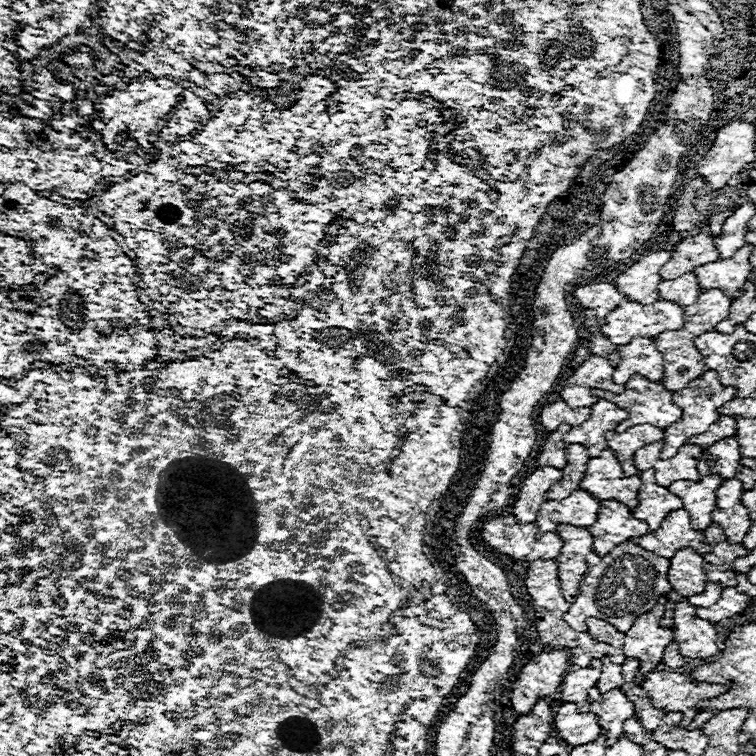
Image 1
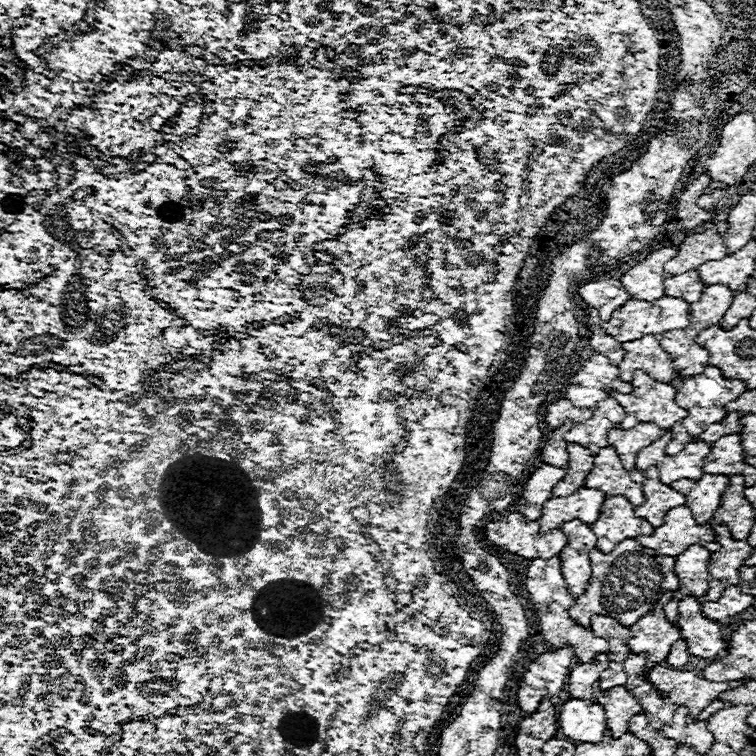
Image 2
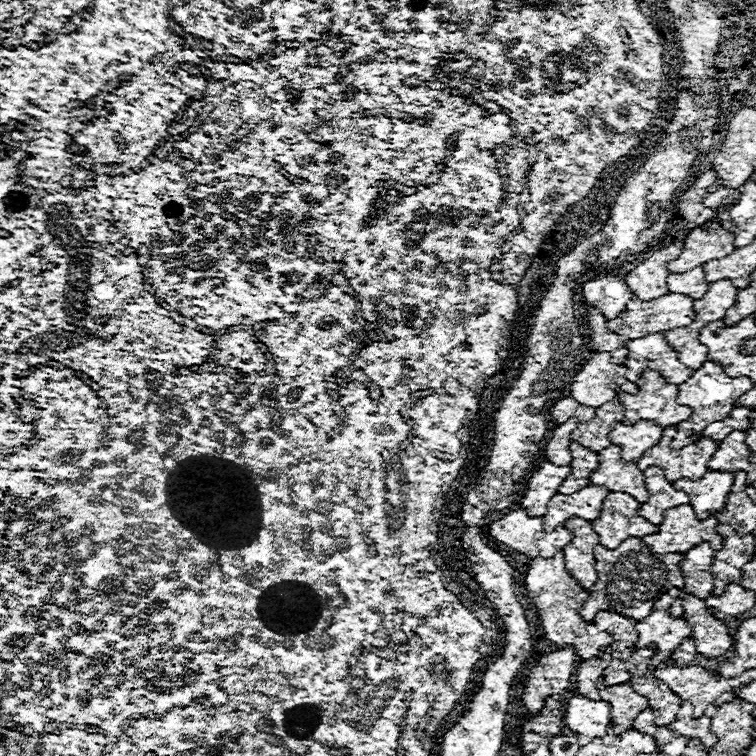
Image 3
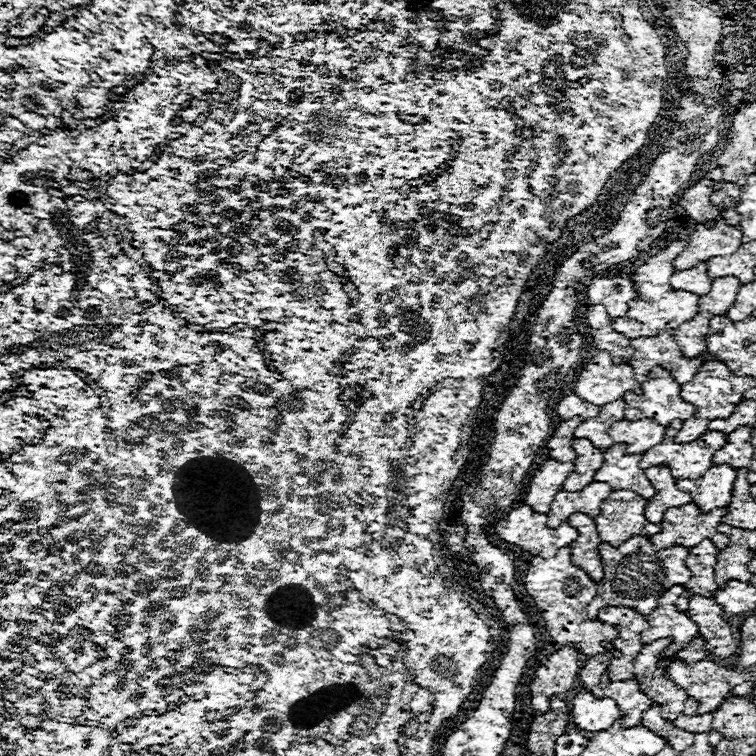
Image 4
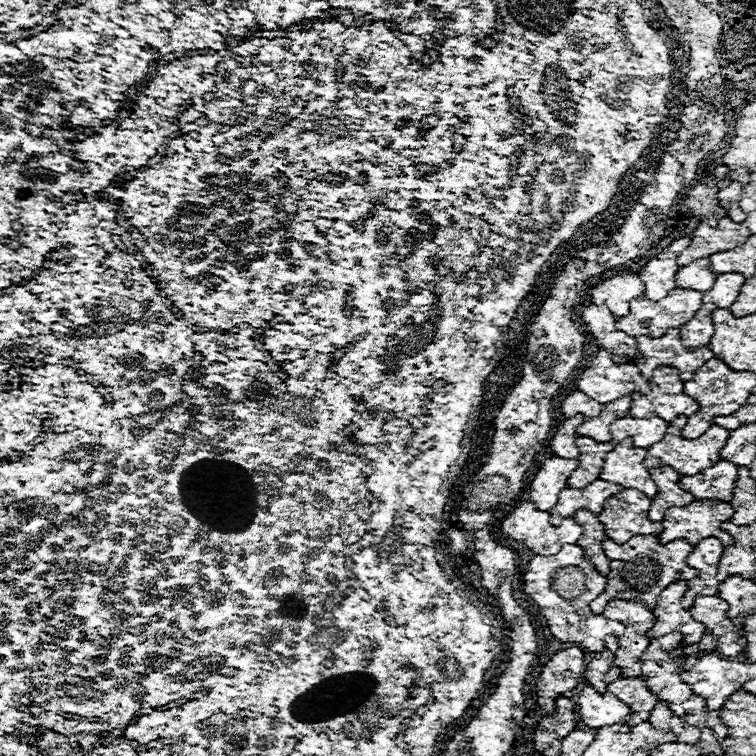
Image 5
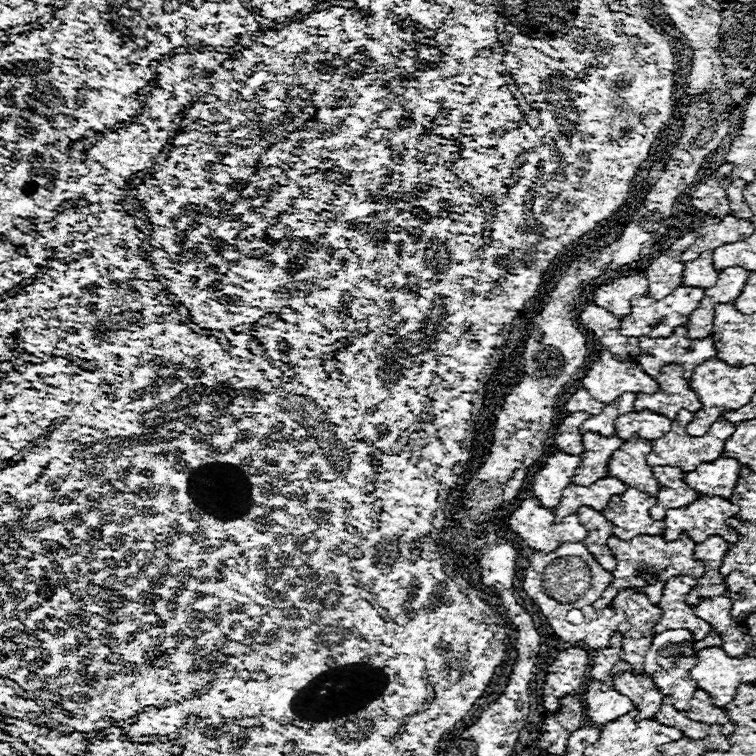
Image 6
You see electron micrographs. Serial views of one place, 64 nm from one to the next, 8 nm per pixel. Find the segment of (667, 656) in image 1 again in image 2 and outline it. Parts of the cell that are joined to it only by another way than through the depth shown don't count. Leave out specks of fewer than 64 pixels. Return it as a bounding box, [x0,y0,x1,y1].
[666,640,690,668]

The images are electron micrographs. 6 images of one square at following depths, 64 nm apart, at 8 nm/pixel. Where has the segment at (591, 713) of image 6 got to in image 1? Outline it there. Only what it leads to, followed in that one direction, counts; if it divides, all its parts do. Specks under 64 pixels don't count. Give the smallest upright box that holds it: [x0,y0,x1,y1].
[554,704,600,746]

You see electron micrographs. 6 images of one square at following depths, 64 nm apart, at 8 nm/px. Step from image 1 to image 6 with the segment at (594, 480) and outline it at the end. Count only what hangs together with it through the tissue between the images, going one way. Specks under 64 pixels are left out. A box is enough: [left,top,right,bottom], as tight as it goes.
[608,438,658,496]

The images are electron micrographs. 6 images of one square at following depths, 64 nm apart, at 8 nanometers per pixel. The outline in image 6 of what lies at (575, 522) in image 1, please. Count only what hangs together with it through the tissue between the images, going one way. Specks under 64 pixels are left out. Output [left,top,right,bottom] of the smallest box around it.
[554,478,626,522]

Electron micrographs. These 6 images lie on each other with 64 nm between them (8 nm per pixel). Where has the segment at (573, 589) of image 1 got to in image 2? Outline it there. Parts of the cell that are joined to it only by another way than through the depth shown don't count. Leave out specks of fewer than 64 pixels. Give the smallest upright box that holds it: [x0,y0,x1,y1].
[560,522,596,598]

